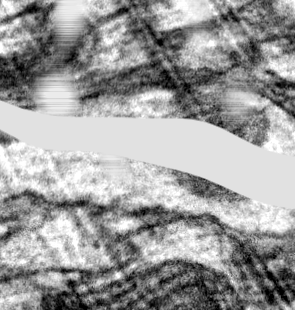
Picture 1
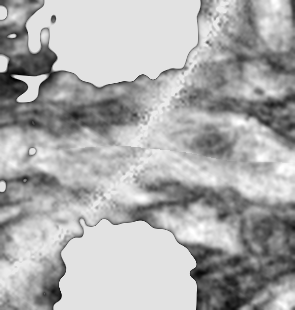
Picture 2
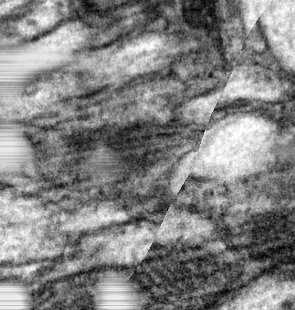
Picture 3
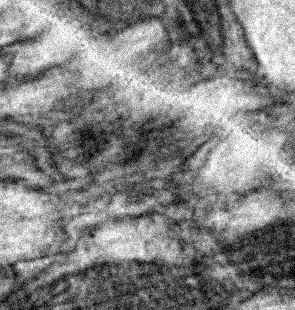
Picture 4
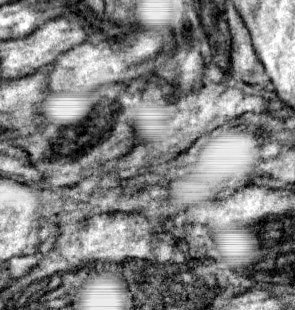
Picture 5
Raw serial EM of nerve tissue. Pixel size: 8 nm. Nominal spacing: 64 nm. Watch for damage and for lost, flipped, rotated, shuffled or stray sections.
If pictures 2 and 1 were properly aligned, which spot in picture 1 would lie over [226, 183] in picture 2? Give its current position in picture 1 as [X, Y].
[204, 208]

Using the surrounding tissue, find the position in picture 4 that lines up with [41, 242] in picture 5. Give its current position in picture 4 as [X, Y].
[48, 246]

